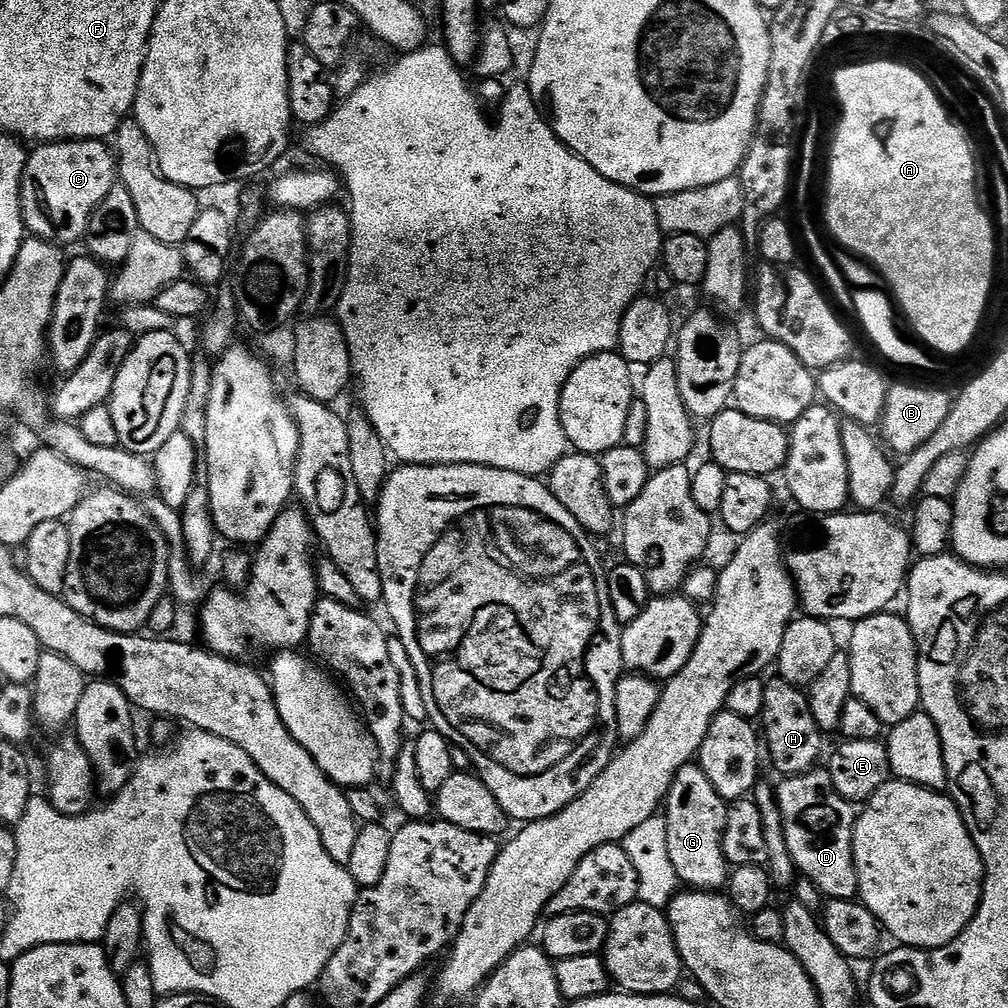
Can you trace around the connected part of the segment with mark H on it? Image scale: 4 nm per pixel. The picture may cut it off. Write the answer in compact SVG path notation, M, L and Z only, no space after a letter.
M779 678L769 679L764 685L764 709L759 719L764 723L762 740L766 745L767 759L768 756L772 759L781 777L801 776L803 772L811 772L817 767L816 759L820 756L825 737L818 722L814 722L814 710L810 710L805 689Z

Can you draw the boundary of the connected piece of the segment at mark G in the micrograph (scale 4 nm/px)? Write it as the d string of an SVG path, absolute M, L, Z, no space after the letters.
M693 762L678 770L668 791L668 799L663 805L662 815L666 824L667 849L681 885L702 892L714 892L727 885L730 865L724 856L724 831L728 821L728 809L729 805L718 794L718 790L710 786L710 778L706 778L699 763Z

